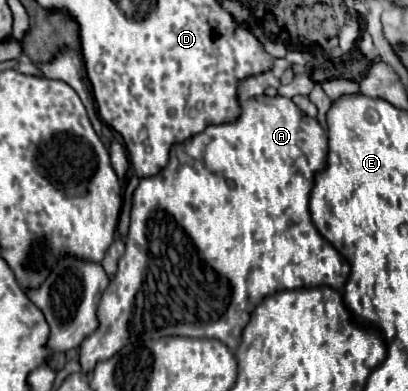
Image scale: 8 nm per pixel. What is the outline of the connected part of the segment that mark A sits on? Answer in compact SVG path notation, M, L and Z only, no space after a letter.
M256 96L242 102L242 114L236 124L218 124L208 126L202 134L196 134L194 138L186 140L184 144L176 144L170 152L170 164L154 178L142 178L140 186L134 192L134 206L132 206L132 222L130 232L126 238L126 252L118 262L118 272L112 278L110 286L102 294L100 306L98 306L98 318L100 326L94 334L90 334L80 344L80 366L84 374L92 374L94 366L102 360L112 358L118 350L122 350L128 344L140 342L140 340L158 340L164 336L188 336L188 338L216 338L222 344L226 344L232 352L238 348L240 334L248 322L250 312L258 302L262 302L266 296L282 290L296 290L296 288L316 288L316 286L328 286L334 290L342 290L348 276L350 276L350 264L344 262L344 258L326 242L310 218L310 192L314 188L316 174L326 168L328 158L328 136L322 130L322 126L304 114L290 98L284 96Z

